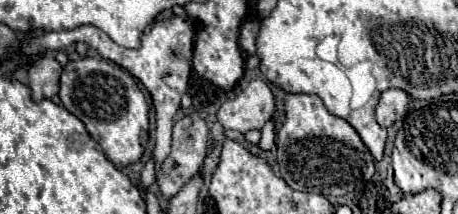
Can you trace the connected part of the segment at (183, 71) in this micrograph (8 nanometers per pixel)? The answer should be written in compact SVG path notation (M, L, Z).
M171 17L171 19L155 23L149 33L145 31L139 49L119 47L101 29L97 29L93 25L83 25L77 29L71 29L71 31L51 31L51 33L43 33L39 37L33 37L33 39L23 43L21 51L29 59L37 59L43 53L65 49L67 45L71 45L75 41L85 41L95 51L99 51L99 55L103 59L109 59L109 61L121 65L133 77L137 77L147 87L147 91L151 93L153 107L157 113L157 145L155 145L153 157L155 157L157 169L159 169L159 165L163 163L163 159L167 157L169 147L171 147L171 125L173 125L173 119L181 107L181 95L187 91L189 73L191 73L191 57L193 57L193 37L195 37L195 31L193 31L193 25L189 21L185 21L181 17Z

